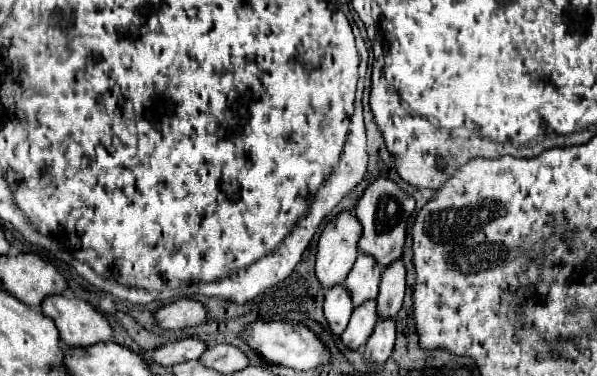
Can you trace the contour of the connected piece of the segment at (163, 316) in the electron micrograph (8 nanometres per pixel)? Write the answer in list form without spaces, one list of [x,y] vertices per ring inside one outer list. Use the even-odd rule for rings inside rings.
[[[180,299],[170,305],[160,307],[154,313],[154,323],[160,329],[184,329],[184,327],[194,327],[202,325],[208,319],[208,313],[202,303],[194,299]]]

